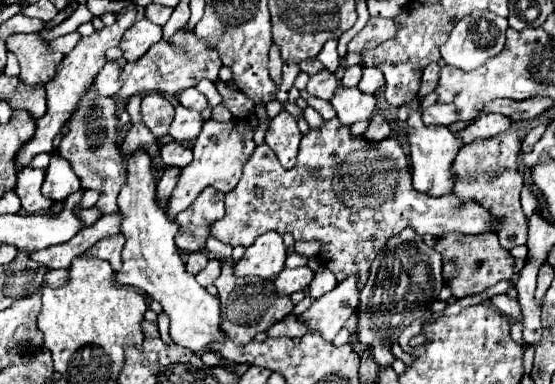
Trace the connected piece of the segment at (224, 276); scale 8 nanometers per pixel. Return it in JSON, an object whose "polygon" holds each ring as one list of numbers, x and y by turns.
{"polygon":[[223,262,223,272,215,280,215,286,219,290,219,302,221,302,221,328,227,330,227,336,235,344,249,344,257,332,269,330,275,322,283,320,291,310,293,302,289,296,277,296,273,292,271,280,255,278,255,276,245,276,237,278,233,274,233,264]]}

